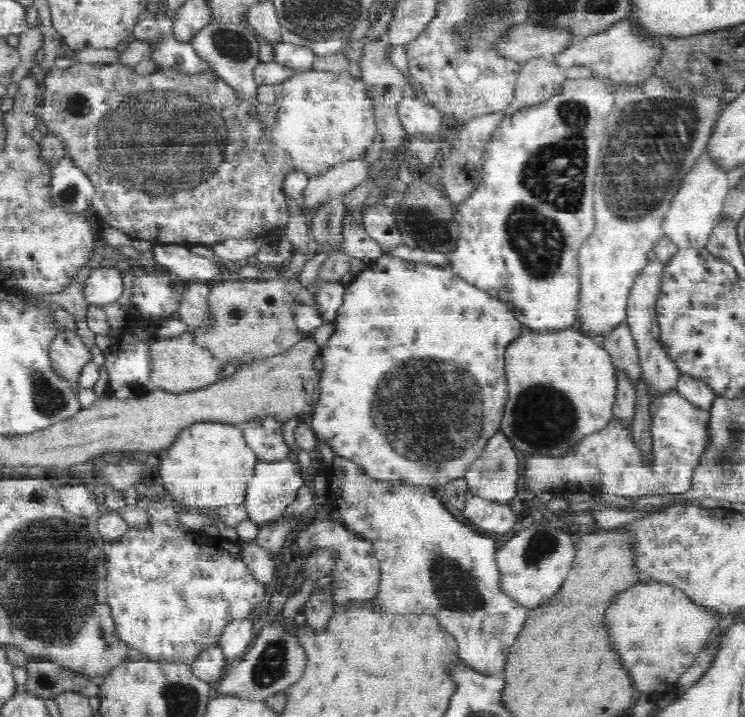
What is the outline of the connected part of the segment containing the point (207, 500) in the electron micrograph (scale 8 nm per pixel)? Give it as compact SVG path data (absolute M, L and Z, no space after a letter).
M202 422L186 428L178 440L167 448L168 454L160 462L160 477L170 498L178 506L194 506L200 510L216 510L230 505L243 505L250 480L254 477L259 460L245 443L240 426L226 426Z

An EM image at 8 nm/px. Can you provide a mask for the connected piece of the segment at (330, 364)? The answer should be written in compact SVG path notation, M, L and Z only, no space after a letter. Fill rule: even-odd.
M383 252L380 256L377 256L374 260L371 260L360 272L357 272L352 276L352 280L348 286L345 287L343 292L342 302L339 304L335 317L333 318L333 331L328 336L326 344L321 349L321 356L324 362L324 368L322 373L319 374L319 398L314 413L307 420L311 429L315 432L316 438L320 443L326 444L335 455L341 456L343 459L351 460L355 462L364 475L370 476L372 480L380 480L384 483L394 483L396 485L404 485L404 487L426 487L438 489L448 484L452 480L463 478L465 476L468 467L479 457L488 439L501 428L501 421L505 412L505 406L509 400L509 390L507 384L507 377L505 372L506 352L510 347L511 342L517 340L522 335L523 324L517 319L515 313L510 308L510 305L506 301L502 301L502 298L490 295L488 291L470 283L470 281L460 277L450 265L446 266L434 266L431 264L417 263L396 255L396 253Z

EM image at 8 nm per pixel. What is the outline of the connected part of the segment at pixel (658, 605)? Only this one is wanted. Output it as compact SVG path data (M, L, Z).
M640 582L618 592L604 610L602 620L610 640L610 650L614 652L620 666L628 672L634 686L640 688L640 692L652 693L662 682L676 683L679 676L696 662L711 630L718 625L718 619L714 619L703 608L690 604L682 594L683 592L678 592L675 586L666 586L658 582Z

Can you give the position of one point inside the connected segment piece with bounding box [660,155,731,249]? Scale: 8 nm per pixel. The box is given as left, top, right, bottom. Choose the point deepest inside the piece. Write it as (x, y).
(691, 215)

